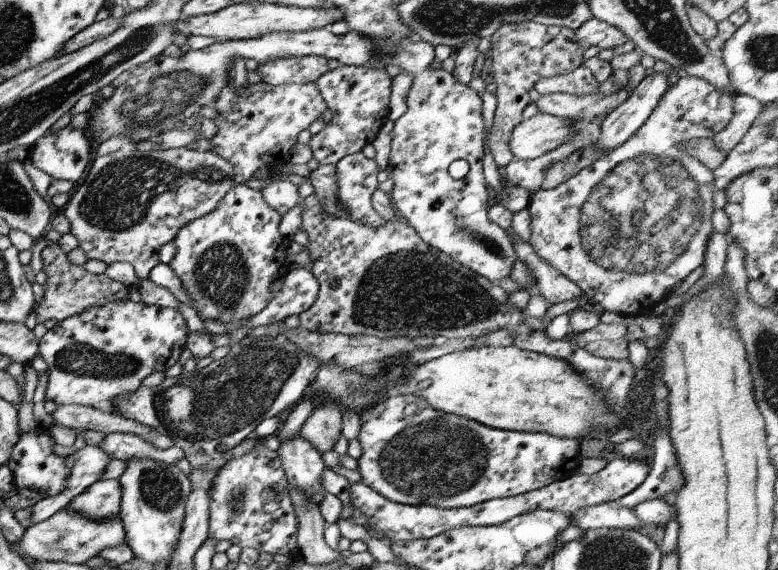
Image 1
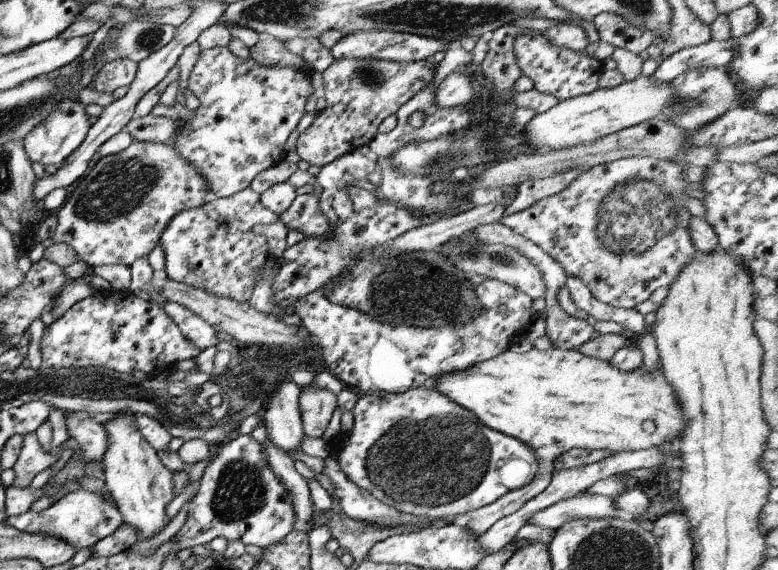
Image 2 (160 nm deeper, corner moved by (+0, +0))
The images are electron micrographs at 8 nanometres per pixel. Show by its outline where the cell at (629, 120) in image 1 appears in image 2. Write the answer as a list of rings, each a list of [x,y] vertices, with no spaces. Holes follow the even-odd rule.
[[[710,38],[706,43],[673,53],[657,65],[651,76],[658,83],[669,83],[678,74],[683,74],[689,69],[726,67],[733,57],[733,39],[716,41]]]

